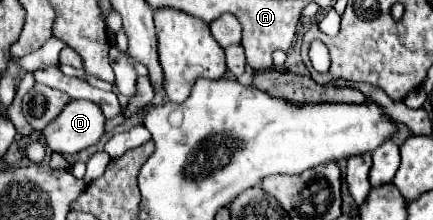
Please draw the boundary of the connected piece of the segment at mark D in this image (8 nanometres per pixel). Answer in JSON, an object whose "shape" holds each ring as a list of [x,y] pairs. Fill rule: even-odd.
{"shape":[[[85,99],[69,101],[65,109],[43,129],[45,143],[63,155],[77,153],[99,141],[105,119],[95,103]]]}

